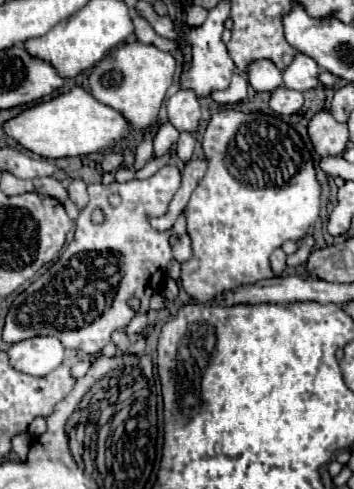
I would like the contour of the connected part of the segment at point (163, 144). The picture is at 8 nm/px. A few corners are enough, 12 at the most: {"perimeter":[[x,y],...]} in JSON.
{"perimeter":[[162,125],[154,137],[154,155],[162,157],[174,141],[178,129]]}

